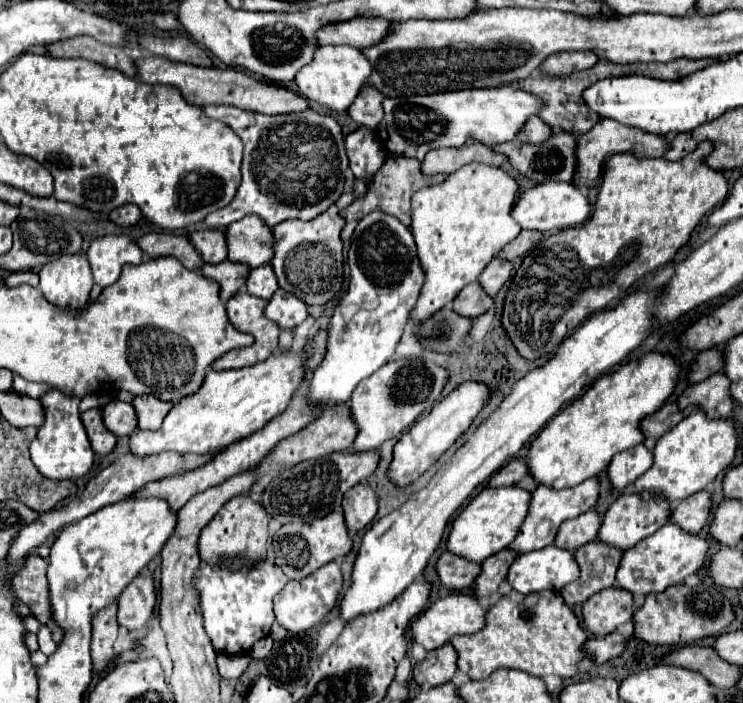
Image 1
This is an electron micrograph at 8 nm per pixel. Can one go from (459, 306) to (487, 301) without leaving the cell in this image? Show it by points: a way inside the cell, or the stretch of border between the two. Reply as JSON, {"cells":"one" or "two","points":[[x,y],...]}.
{"cells":"one","points":[[473,309]]}

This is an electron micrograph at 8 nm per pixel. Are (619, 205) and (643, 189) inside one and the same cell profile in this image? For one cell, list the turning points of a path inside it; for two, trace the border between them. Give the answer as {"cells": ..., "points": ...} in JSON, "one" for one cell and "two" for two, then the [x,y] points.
{"cells":"one","points":[[630,194]]}

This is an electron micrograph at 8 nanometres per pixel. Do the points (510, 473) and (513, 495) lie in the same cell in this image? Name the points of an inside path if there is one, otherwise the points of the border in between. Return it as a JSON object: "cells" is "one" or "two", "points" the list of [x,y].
{"cells":"two","points":[[487,486],[498,488],[501,486],[515,485],[520,486],[522,489],[528,490],[532,493]]}

